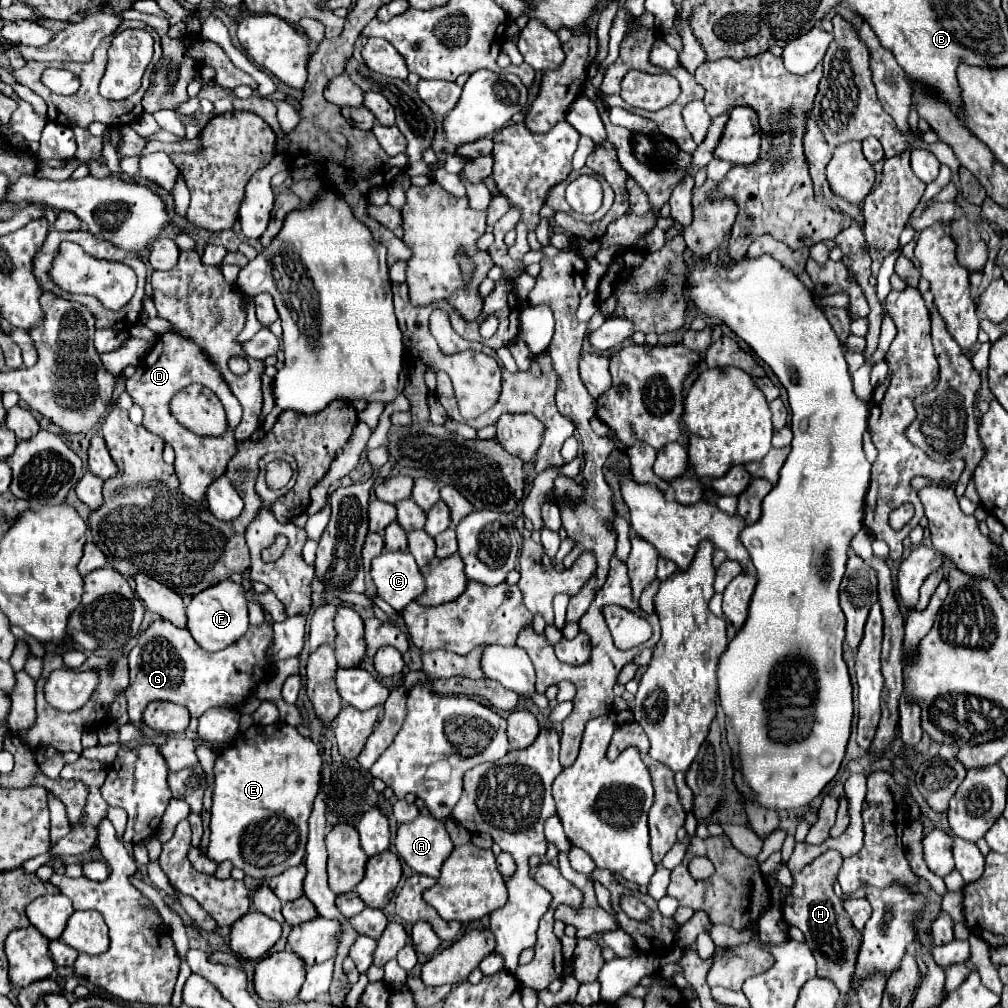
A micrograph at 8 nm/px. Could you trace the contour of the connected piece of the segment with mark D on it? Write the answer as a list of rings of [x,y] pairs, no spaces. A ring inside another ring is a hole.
[[[165,332],[157,338],[155,346],[141,360],[135,376],[127,380],[127,392],[133,400],[133,404],[143,410],[143,426],[149,432],[161,436],[169,446],[173,446],[175,470],[177,470],[177,476],[181,482],[181,486],[179,486],[181,492],[193,500],[203,500],[205,488],[217,476],[221,476],[225,472],[225,466],[235,452],[233,430],[237,428],[237,424],[241,420],[241,404],[229,392],[229,388],[223,382],[217,368],[211,362],[207,362],[203,352],[195,344],[175,336],[171,332]],[[191,384],[201,384],[219,396],[219,400],[225,408],[225,414],[227,414],[227,430],[223,436],[197,436],[191,430],[187,430],[185,426],[181,426],[177,422],[177,418],[171,414],[169,402],[173,400],[173,396],[177,392],[181,392],[181,388],[187,388]]]

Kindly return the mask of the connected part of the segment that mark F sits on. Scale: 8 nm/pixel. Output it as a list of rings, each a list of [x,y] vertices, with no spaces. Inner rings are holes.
[[[223,580],[215,586],[205,588],[203,592],[195,594],[187,606],[187,630],[191,632],[193,640],[209,652],[227,648],[235,640],[239,640],[249,628],[249,616],[247,616],[247,600],[245,600],[245,588],[241,584],[235,584],[233,580]]]

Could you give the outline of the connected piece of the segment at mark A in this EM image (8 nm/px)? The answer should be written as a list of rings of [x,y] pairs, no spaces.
[[[417,816],[413,822],[399,826],[395,848],[413,872],[437,878],[443,860],[453,850],[453,842],[441,820]]]

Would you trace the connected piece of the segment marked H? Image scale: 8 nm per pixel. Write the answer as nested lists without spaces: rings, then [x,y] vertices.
[[[829,850],[801,870],[791,872],[793,886],[783,900],[783,920],[789,926],[797,926],[805,934],[805,942],[813,950],[813,956],[817,960],[817,976],[831,978],[839,992],[845,992],[845,988],[849,988],[849,976],[853,974],[853,962],[861,944],[861,932],[853,928],[843,902],[833,890],[841,860],[843,858],[839,852]]]

